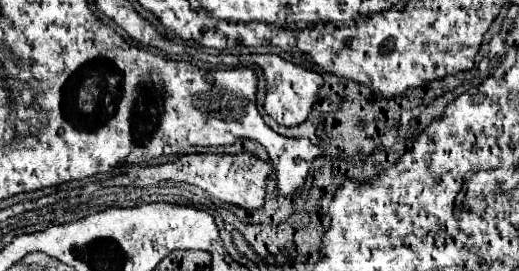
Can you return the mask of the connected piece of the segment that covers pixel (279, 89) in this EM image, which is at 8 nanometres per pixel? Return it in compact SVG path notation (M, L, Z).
M272 54L272 82L266 84L268 94L266 94L264 108L278 124L282 124L282 126L298 126L308 118L308 114L310 114L310 110L312 110L312 106L314 106L314 102L318 98L318 90L322 86L324 86L324 80L322 80L322 76L318 72L300 68L300 66L296 66L292 62L286 62L280 56Z

